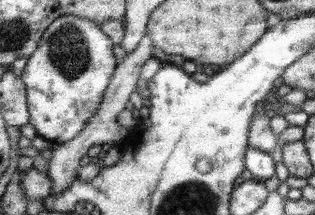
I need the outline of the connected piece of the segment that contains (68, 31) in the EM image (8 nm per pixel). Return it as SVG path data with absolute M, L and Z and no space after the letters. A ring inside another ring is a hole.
M60 16L54 20L40 40L40 46L28 58L20 76L27 85L28 112L31 114L31 126L41 139L53 143L65 143L75 138L100 108L103 94L107 90L111 76L115 71L113 41L93 20L79 16Z

